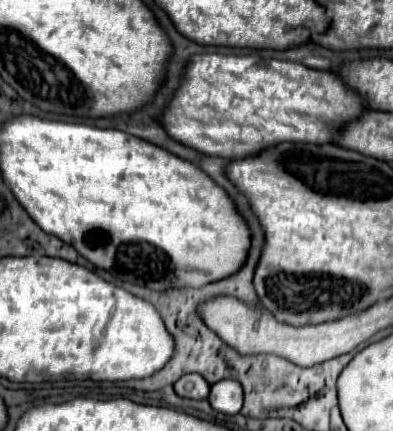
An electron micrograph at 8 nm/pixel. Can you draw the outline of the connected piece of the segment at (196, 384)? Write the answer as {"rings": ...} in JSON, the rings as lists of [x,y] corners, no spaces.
{"rings":[[[188,373],[176,381],[174,389],[180,397],[186,397],[186,399],[208,399],[210,383],[198,373]]]}

